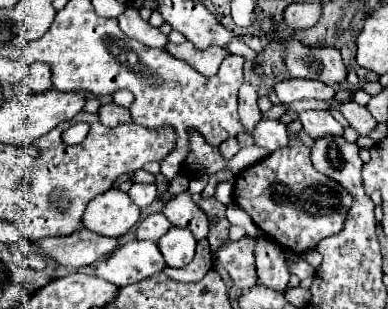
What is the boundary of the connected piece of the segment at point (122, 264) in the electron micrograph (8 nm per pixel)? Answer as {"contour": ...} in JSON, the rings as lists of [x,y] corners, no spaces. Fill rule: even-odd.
{"contour":[[[130,241],[116,251],[112,251],[104,261],[96,265],[96,277],[116,285],[126,287],[142,279],[152,277],[162,271],[164,259],[152,241]]]}

